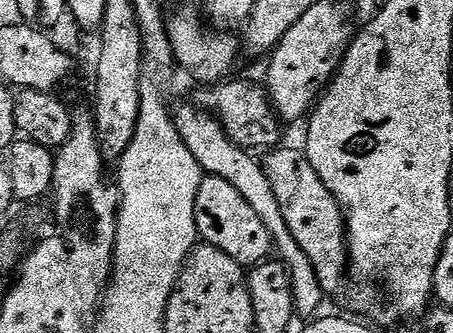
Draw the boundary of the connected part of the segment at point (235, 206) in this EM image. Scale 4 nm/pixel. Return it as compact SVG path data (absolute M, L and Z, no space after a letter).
M202 177L199 194L195 196L195 228L198 239L204 245L227 252L227 256L243 268L257 266L274 253L271 234L263 228L263 222L252 211L251 204L247 204L247 200L239 196L239 191L222 178Z

